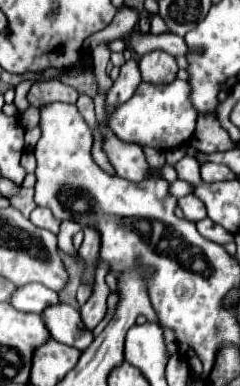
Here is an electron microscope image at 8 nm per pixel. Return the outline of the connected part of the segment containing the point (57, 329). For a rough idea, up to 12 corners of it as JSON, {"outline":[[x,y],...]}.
{"outline":[[67,304],[47,308],[43,320],[51,338],[85,350],[93,332],[79,310]]}

